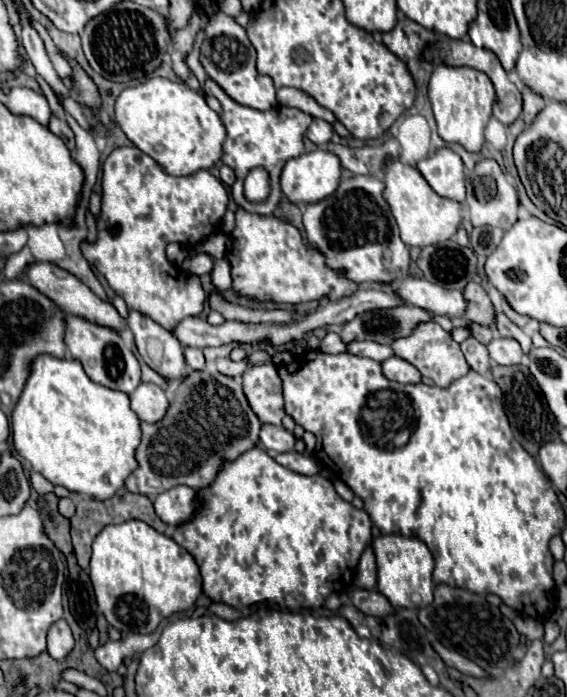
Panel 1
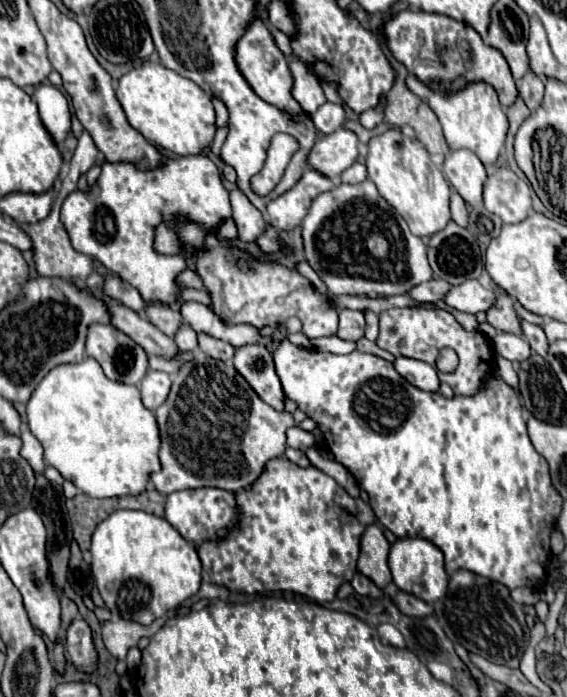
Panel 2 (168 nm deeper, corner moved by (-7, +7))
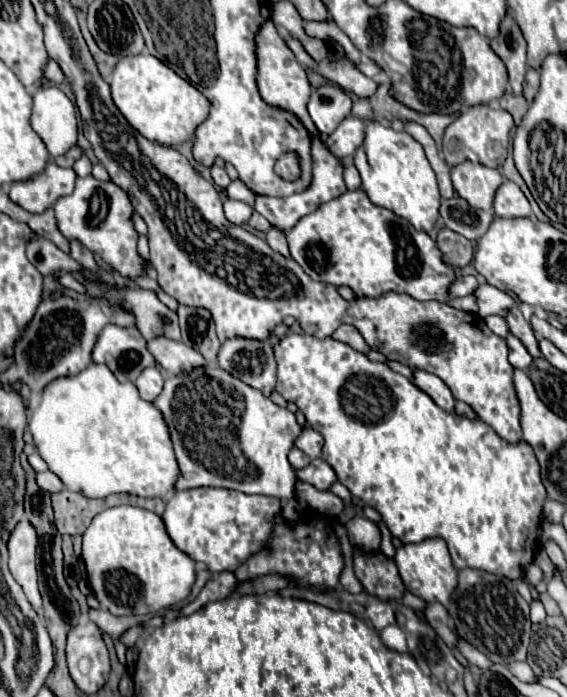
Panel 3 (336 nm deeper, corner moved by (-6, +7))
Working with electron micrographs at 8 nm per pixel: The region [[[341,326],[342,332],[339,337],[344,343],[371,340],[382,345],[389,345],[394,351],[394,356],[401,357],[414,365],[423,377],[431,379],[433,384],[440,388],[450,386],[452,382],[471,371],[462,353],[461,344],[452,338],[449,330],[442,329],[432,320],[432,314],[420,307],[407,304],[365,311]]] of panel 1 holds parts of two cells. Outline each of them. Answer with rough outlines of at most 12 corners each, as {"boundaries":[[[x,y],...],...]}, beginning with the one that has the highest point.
{"boundaries":[[[409,304],[365,311],[341,324],[346,344],[391,345],[410,335],[428,311]],[[434,320],[389,345],[440,388],[471,371]]]}

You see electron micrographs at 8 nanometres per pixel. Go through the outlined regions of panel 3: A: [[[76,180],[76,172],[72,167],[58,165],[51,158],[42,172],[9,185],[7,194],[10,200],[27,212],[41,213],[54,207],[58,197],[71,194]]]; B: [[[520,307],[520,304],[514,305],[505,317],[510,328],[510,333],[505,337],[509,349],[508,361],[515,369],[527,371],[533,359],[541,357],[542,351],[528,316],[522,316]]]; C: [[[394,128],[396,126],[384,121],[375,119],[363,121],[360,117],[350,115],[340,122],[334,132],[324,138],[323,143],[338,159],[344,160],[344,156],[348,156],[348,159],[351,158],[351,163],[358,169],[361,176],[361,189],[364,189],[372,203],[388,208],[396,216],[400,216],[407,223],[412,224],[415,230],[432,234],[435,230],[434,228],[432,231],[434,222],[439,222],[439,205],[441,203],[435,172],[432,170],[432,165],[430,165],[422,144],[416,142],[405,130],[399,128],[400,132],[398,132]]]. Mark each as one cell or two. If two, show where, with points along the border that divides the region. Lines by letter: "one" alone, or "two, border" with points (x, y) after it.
A: one
B: two, border (510, 333), (519, 340), (533, 358)
C: two, border (365, 121), (363, 142), (355, 150), (351, 158)

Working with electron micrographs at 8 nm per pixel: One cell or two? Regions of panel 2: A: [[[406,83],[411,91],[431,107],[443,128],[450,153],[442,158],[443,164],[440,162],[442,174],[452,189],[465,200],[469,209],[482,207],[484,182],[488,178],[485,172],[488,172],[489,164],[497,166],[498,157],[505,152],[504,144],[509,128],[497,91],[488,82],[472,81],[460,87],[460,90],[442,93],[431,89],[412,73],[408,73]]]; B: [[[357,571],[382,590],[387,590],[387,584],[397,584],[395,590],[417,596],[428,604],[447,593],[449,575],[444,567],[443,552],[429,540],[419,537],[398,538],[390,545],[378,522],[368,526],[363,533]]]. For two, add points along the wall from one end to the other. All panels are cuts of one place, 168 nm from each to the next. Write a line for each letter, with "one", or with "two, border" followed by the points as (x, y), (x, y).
A: two, border (450, 151), (459, 148), (470, 149), (487, 169)
B: two, border (390, 545), (387, 565), (392, 583)

